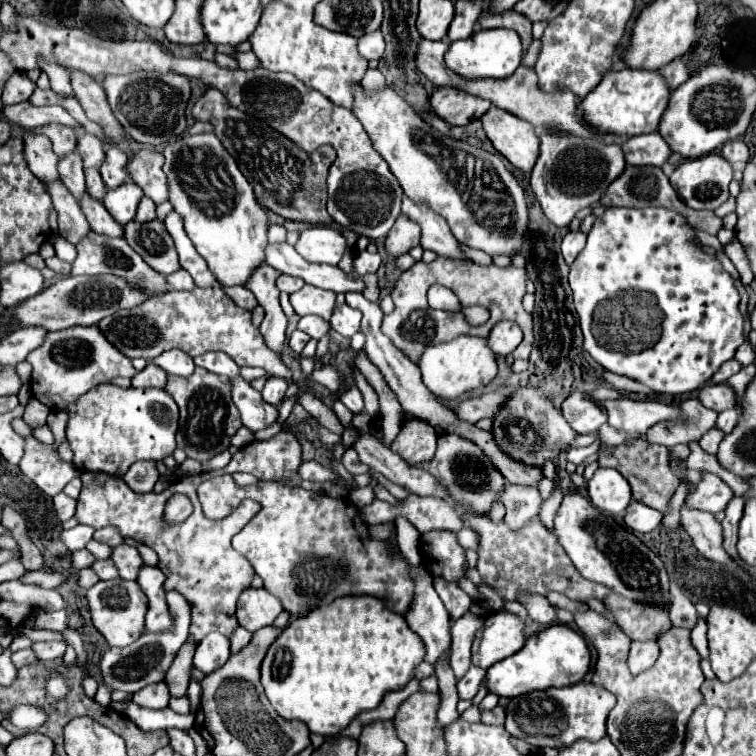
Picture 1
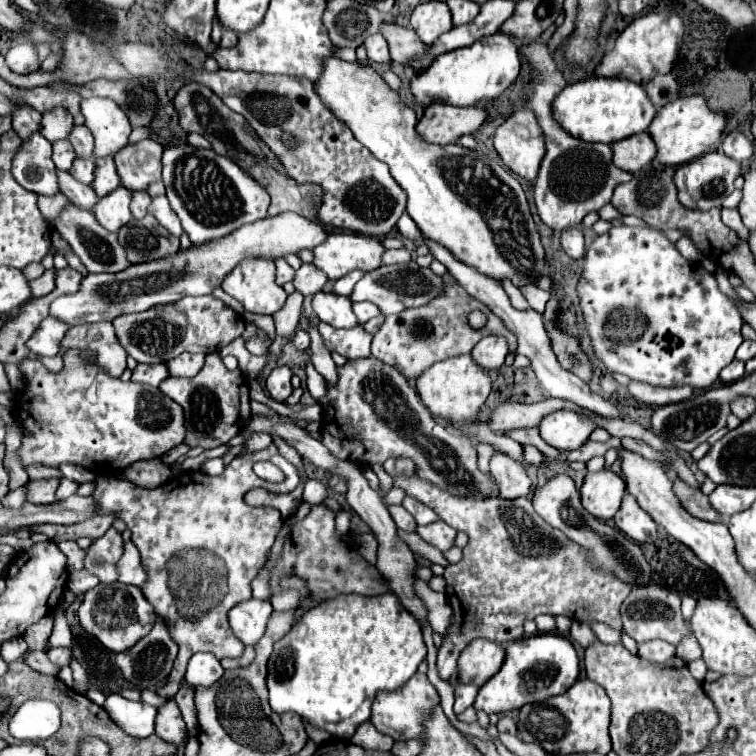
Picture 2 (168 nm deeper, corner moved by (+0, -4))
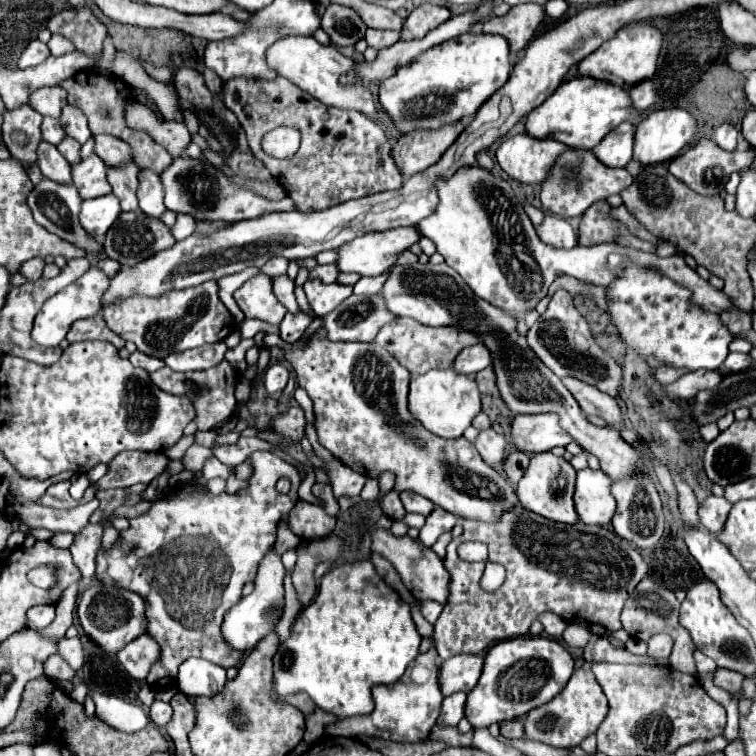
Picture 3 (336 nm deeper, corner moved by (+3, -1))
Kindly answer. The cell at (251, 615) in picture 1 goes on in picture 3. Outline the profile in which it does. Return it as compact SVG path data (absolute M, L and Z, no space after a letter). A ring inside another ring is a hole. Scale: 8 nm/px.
M275 546L271 548L271 552L265 554L263 562L259 564L257 576L255 576L255 588L249 596L241 598L227 614L221 626L221 634L225 638L225 642L237 650L243 652L245 656L257 646L257 642L261 642L267 634L273 632L273 626L279 622L281 618L281 604L283 604L283 578L285 578L285 568L281 564L281 556L275 552Z

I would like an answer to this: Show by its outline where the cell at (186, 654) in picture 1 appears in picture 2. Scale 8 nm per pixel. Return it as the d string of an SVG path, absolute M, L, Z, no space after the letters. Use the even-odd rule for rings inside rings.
M168 699L162 707L158 707L158 717L156 717L156 735L172 745L184 745L186 743L186 725L182 721L180 709L174 699Z

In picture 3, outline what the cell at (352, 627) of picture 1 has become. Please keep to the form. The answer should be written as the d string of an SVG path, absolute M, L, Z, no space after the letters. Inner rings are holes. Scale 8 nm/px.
M359 560L353 564L335 566L323 576L315 600L293 622L287 642L279 646L273 658L273 684L281 696L307 692L321 710L335 714L337 718L369 714L373 710L371 688L381 682L385 684L399 680L409 662L417 658L419 644L421 636L411 618L411 606L403 602L389 584L385 584L371 562Z

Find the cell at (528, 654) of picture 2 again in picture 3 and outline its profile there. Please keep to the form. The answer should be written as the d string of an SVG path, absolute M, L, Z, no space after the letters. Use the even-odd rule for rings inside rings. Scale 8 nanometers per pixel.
M519 636L519 638L513 638L513 640L497 642L485 654L483 674L481 674L475 690L471 690L467 694L465 718L469 720L473 730L479 730L479 728L489 728L491 724L499 724L499 722L507 722L511 718L525 716L529 710L533 710L533 708L545 704L547 700L555 698L565 688L571 674L573 674L573 658L565 650L565 646L561 646L553 638L547 638L547 636Z

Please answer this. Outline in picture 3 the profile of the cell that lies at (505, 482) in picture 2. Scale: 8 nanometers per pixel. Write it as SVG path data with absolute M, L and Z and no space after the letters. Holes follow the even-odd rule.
M493 428L479 430L479 436L475 438L475 448L479 450L479 454L483 454L483 460L495 468L499 468L505 460L505 446L505 436L497 434Z

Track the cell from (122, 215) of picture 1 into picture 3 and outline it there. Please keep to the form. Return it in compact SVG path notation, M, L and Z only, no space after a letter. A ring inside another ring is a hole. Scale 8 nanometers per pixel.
M107 194L83 202L79 212L79 224L89 234L95 234L95 238L103 238L119 214L121 214L119 200L113 194Z

